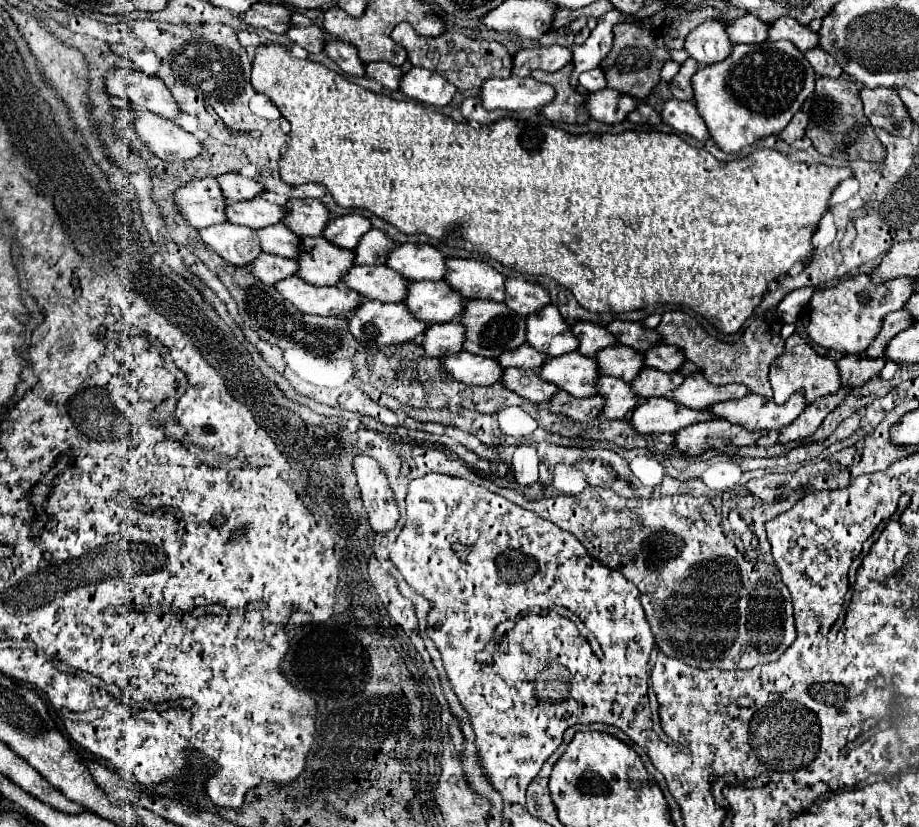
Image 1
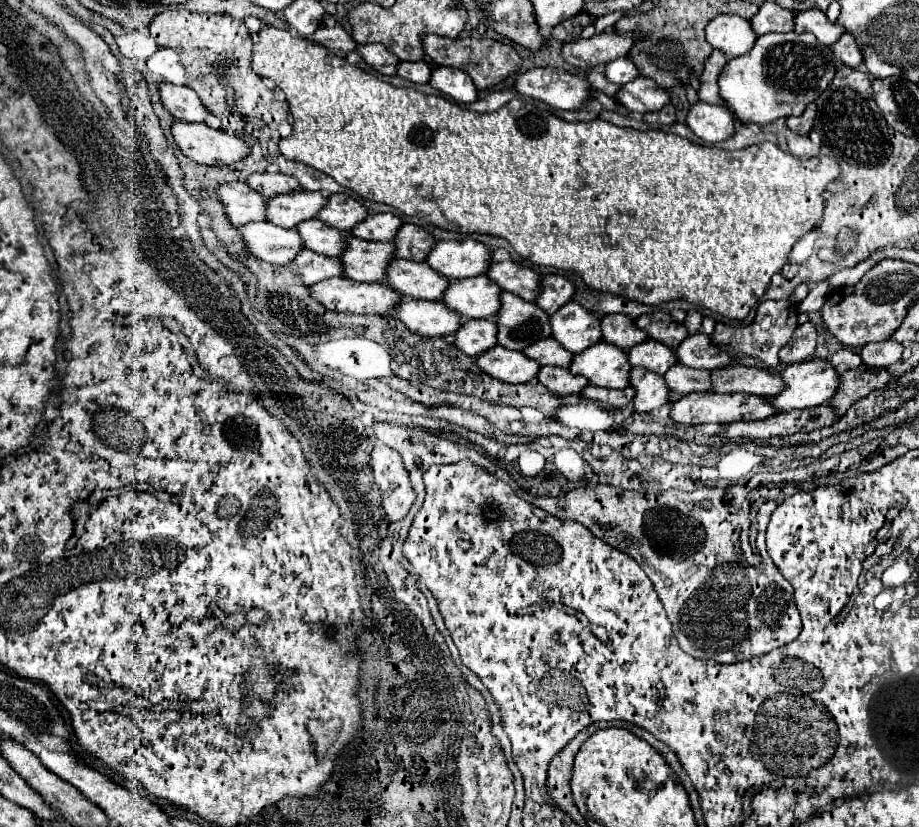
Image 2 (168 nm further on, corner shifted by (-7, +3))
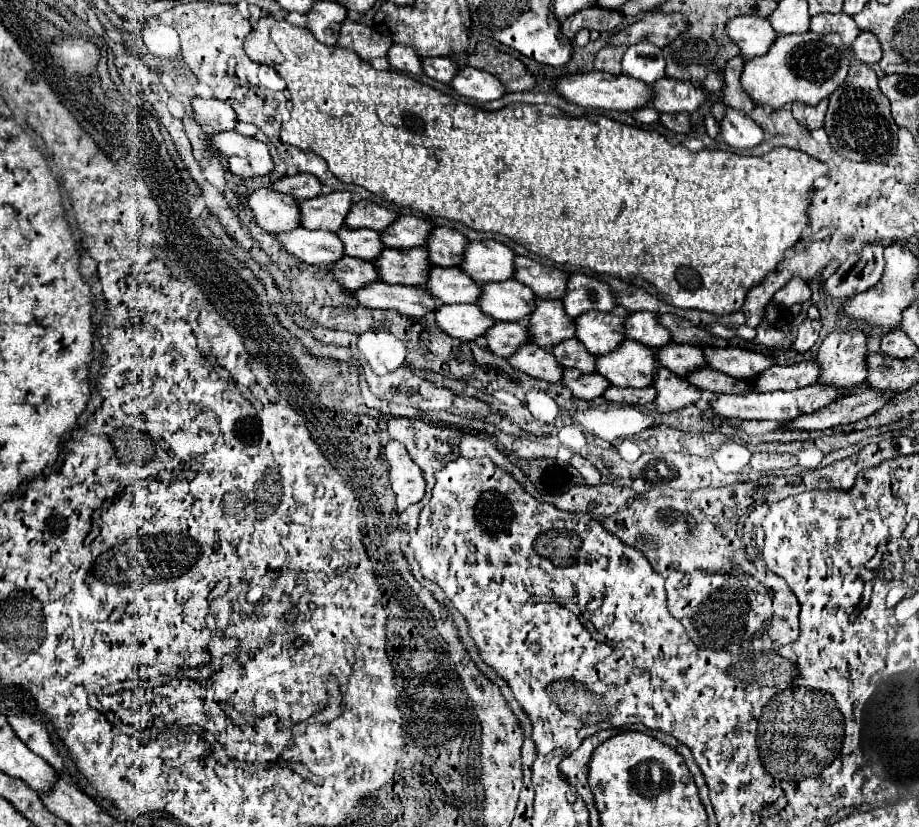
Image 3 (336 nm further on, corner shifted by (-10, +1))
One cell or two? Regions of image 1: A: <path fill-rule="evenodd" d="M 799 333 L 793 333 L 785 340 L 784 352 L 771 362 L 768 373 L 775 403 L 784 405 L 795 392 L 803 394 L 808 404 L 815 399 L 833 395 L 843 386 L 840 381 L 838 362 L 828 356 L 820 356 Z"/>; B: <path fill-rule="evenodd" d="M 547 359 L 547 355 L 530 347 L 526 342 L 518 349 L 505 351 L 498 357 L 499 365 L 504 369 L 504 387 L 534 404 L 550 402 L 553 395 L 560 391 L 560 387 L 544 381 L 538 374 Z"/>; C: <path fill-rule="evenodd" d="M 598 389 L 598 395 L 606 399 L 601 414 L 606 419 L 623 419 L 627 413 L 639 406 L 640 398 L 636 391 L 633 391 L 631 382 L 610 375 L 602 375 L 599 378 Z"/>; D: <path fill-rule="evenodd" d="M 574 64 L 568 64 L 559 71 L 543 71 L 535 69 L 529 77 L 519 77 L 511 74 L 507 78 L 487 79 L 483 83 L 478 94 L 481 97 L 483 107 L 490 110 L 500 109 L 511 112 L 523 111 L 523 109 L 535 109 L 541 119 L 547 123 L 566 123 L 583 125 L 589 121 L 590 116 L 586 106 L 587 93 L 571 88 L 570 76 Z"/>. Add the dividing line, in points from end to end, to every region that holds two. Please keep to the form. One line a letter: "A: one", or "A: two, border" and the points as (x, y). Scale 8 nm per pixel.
A: one
B: two, border (504, 369), (507, 367), (530, 368), (537, 372)
C: one
D: two, border (531, 76), (548, 82), (555, 92), (553, 100), (537, 111)

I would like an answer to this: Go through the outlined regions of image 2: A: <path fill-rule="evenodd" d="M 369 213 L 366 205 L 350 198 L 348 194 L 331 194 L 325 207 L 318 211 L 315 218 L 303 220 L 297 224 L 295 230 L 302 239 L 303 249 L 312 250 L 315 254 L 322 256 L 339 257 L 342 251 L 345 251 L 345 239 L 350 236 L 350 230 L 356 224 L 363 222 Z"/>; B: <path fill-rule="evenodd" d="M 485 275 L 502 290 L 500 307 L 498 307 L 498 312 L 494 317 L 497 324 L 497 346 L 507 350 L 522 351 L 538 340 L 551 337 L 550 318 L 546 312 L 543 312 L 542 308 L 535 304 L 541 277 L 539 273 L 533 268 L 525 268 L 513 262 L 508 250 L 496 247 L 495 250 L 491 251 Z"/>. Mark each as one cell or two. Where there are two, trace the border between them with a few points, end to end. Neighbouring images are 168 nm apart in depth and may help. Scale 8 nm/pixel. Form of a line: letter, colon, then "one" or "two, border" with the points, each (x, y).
A: two, border (315, 218), (334, 228), (349, 231)
B: two, border (502, 291), (509, 291), (528, 301), (534, 302)

